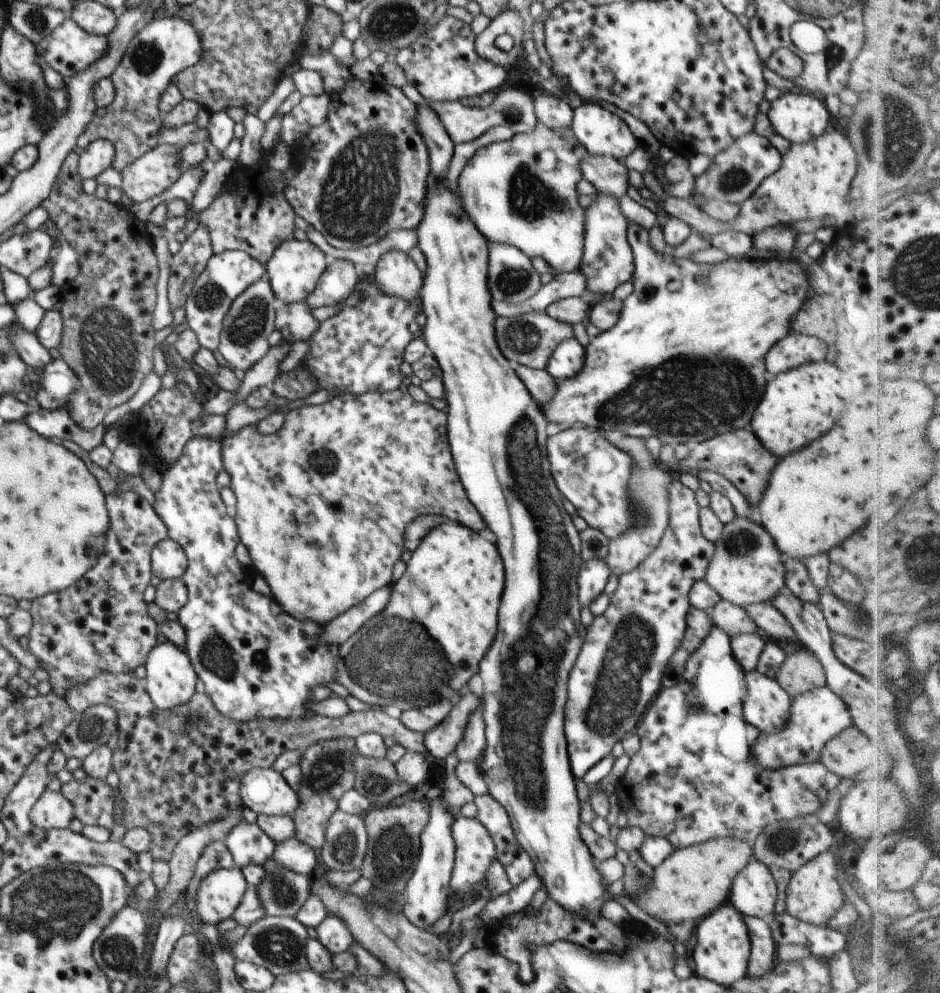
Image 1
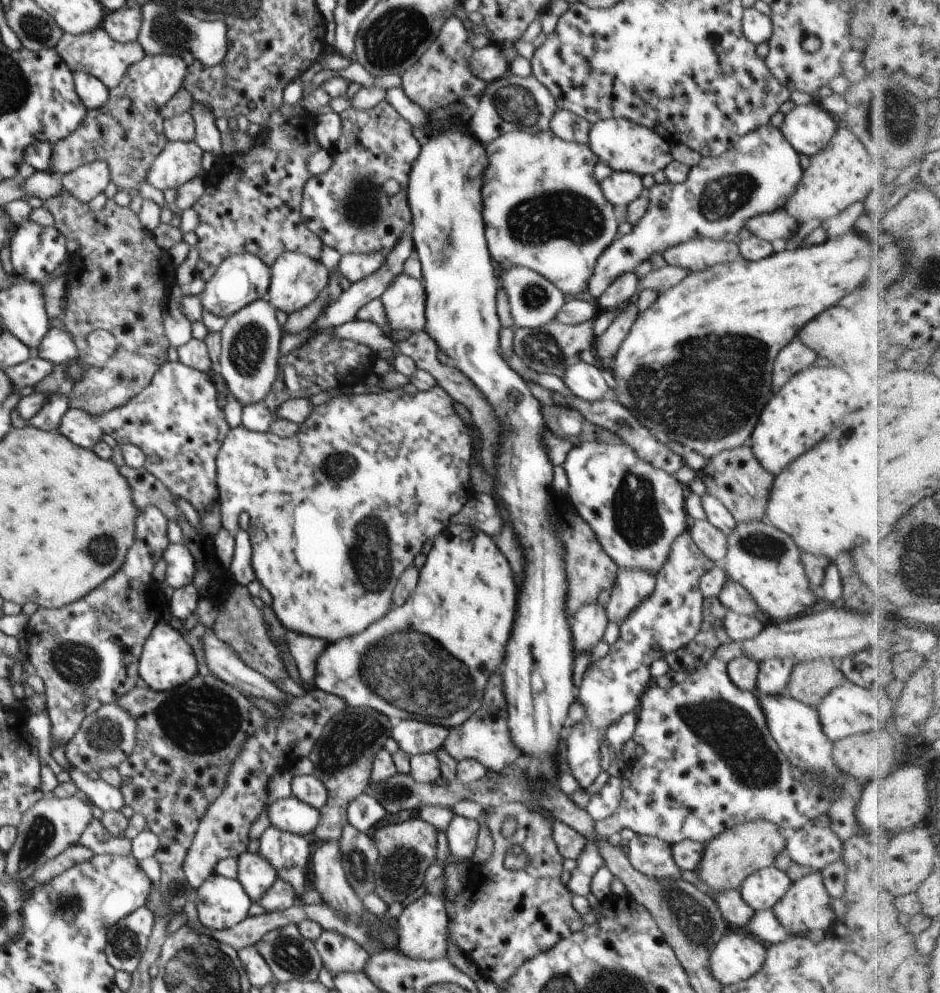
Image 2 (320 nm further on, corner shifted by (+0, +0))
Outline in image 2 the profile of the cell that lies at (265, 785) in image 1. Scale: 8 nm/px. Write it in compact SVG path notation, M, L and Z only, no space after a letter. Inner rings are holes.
M294 796L276 800L268 806L266 812L268 820L275 828L309 839L313 838L314 830L320 823L319 811Z

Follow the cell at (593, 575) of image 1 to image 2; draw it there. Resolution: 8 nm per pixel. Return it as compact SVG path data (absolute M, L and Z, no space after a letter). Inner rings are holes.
M590 602L580 606L571 617L572 637L574 638L574 652L591 652L594 646L603 640L607 628L607 613L605 606L598 602Z

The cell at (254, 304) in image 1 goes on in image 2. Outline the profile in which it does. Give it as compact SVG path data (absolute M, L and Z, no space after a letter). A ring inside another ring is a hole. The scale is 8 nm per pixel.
M266 298L256 300L245 308L238 310L226 320L220 331L221 354L218 372L228 386L228 390L240 402L240 406L248 406L263 402L272 390L278 374L278 358L281 356L280 340L283 328L278 324L275 309Z

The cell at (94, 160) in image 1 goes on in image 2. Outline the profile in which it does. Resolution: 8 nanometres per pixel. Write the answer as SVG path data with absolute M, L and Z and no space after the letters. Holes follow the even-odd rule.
M94 160L72 172L62 174L60 180L63 188L84 203L91 201L98 194L104 193L111 182L111 172L105 161Z

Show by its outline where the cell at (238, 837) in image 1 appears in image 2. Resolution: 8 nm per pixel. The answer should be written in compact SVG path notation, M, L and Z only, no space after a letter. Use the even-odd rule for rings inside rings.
M259 851L256 853L242 852L237 862L237 880L250 900L256 903L278 879L277 872Z

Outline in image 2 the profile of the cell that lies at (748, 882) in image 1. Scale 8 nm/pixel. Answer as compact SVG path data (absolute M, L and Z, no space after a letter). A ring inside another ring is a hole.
M771 865L748 876L738 890L744 902L758 912L772 909L792 884L784 872Z

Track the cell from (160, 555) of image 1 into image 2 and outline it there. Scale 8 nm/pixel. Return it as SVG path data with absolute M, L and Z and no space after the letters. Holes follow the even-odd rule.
M169 543L162 559L166 562L165 586L174 590L192 583L196 574L196 563L183 543Z

